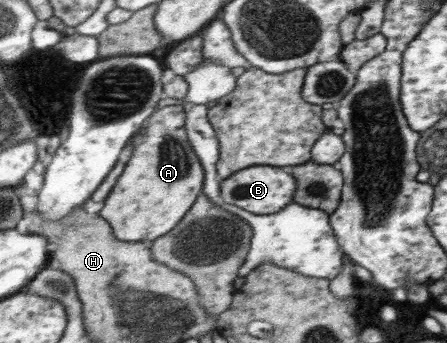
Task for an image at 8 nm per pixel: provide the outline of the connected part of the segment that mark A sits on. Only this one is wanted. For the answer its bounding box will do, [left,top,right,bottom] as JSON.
[99,105,205,243]

